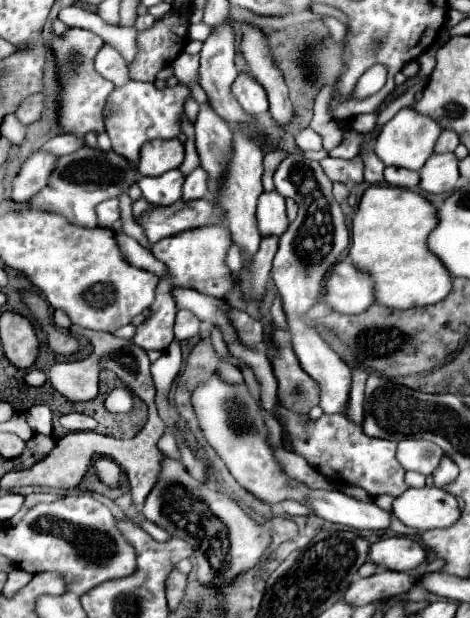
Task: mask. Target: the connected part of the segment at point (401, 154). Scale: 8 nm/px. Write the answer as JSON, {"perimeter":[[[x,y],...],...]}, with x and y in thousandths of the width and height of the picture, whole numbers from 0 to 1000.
{"perimeter":[[[855,175],[804,217],[796,227],[796,246],[821,269],[843,272],[868,272],[868,275],[894,275],[902,262],[919,252],[919,239],[936,220],[936,204],[915,191],[898,188],[877,175]]]}

